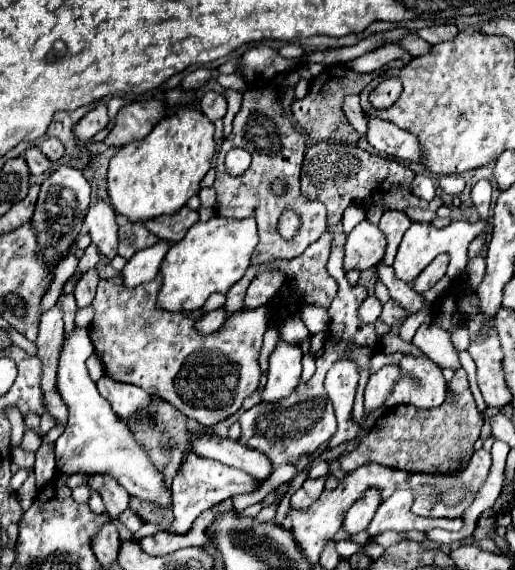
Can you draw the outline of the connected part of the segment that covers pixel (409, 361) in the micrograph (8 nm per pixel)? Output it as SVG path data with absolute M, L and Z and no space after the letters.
M404 355L400 361L400 369L404 373L412 373L414 377L420 379L422 387L394 387L392 395L386 399L386 407L396 407L402 403L410 403L416 407L438 407L444 403L444 375L442 369L428 359L426 355L416 357L416 355Z

